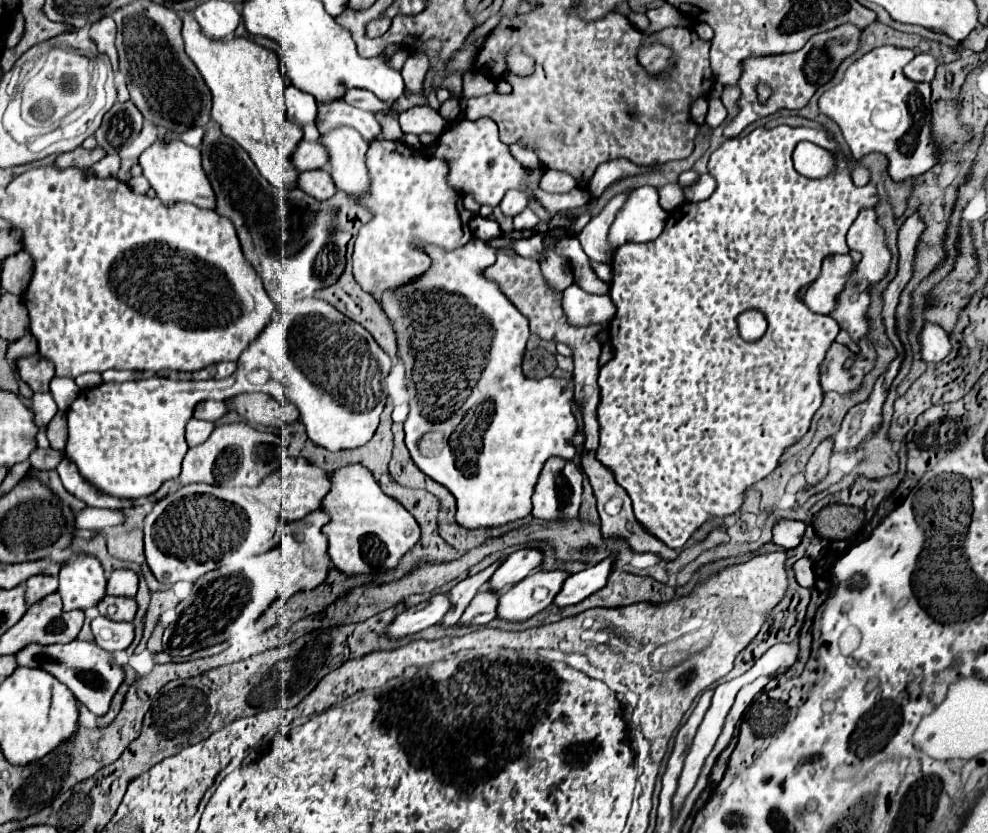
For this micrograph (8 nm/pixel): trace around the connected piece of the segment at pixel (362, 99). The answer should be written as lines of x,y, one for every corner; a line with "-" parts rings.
350,89
346,95
344,95
344,101
352,107
358,107
358,109
364,109
364,111
390,111
394,101
382,101
378,99
374,93
368,93
368,91
362,91
362,89

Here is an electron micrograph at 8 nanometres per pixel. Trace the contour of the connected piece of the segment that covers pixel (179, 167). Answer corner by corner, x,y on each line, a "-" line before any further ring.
172,141
168,145
154,143
140,155
140,165
144,169
144,177
156,195
164,201
164,205
174,205
176,201
194,203
200,209
216,209
216,197
206,173
200,163
200,149
190,147
180,141

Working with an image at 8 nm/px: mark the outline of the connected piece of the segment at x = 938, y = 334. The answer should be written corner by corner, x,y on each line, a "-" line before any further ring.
934,323
924,325
920,341
922,341
922,359
932,365
944,361
952,349
948,333
944,333
944,329
940,329
940,325

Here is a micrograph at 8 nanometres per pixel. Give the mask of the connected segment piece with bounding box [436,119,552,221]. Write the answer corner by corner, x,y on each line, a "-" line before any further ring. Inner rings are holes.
460,119
454,127
450,127
438,137
436,145
438,145
436,155
448,161
448,167
450,167
448,181
458,193
472,193
476,201
480,201
482,205
496,207
508,189
514,189
514,187
524,189
528,193
530,209
534,209
542,221
552,219
552,215
532,199
532,191
524,185
526,169
520,167
520,163
516,163
516,159
508,153
508,147
502,141
498,141
498,127
492,119
478,119
478,121
-
488,159
492,159
494,165
488,167

